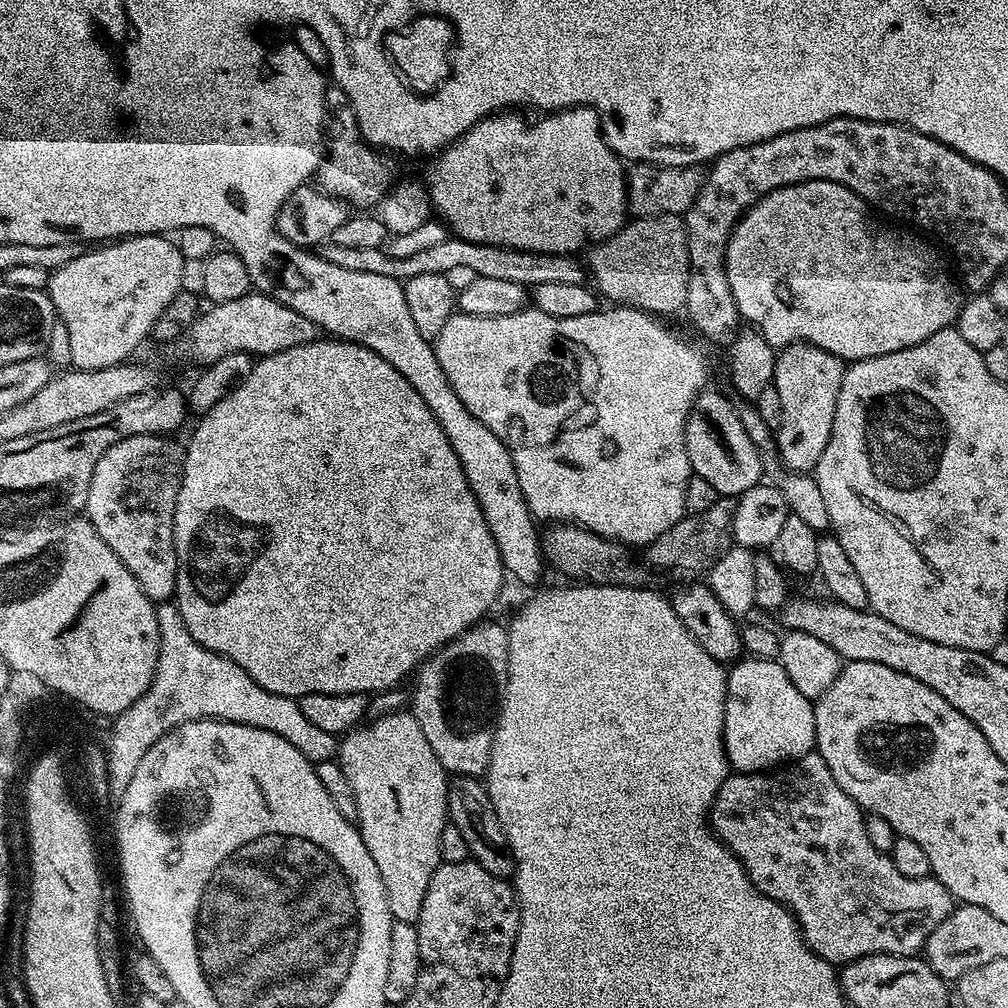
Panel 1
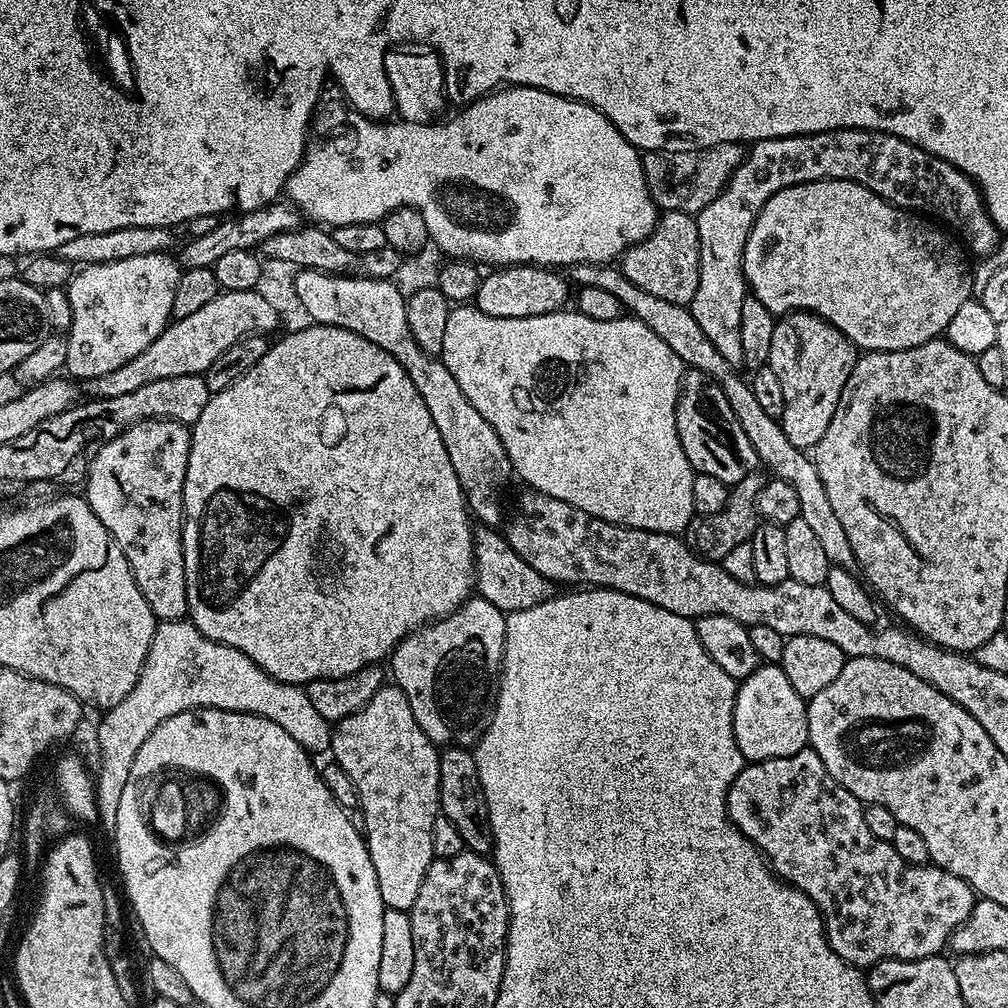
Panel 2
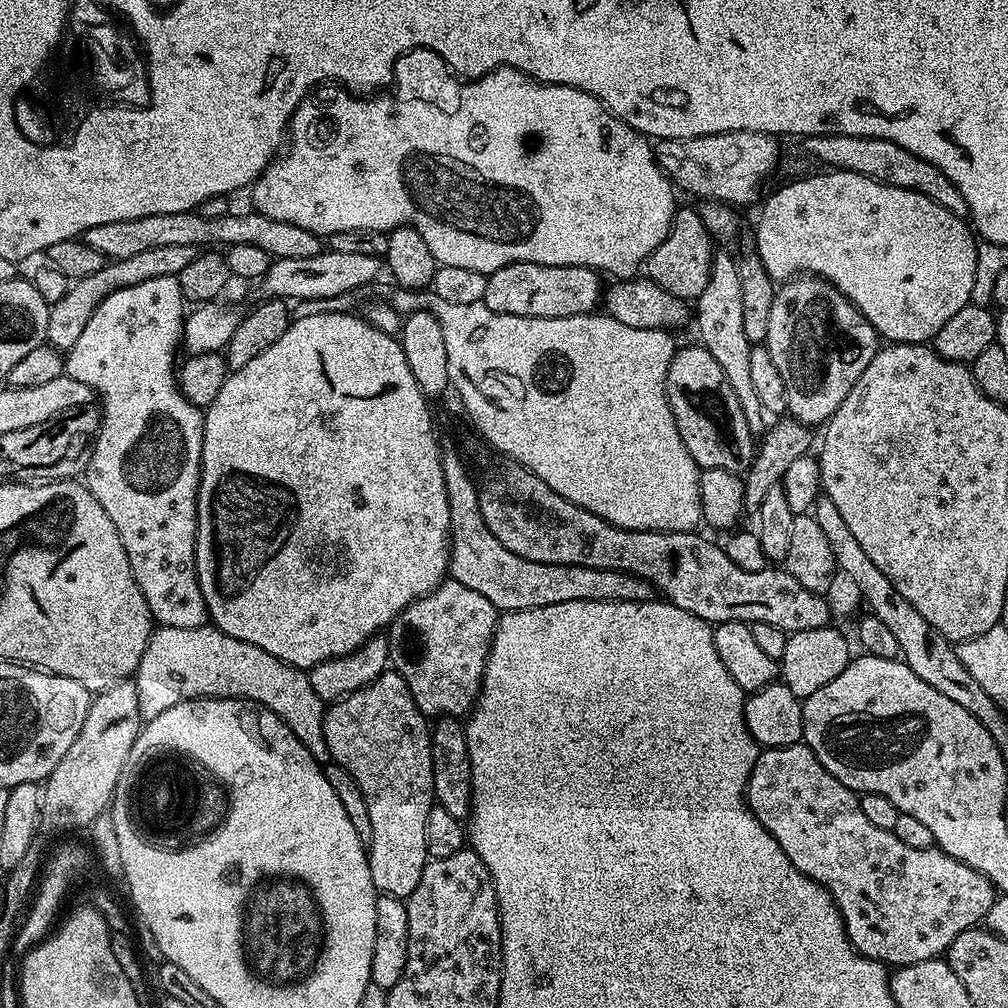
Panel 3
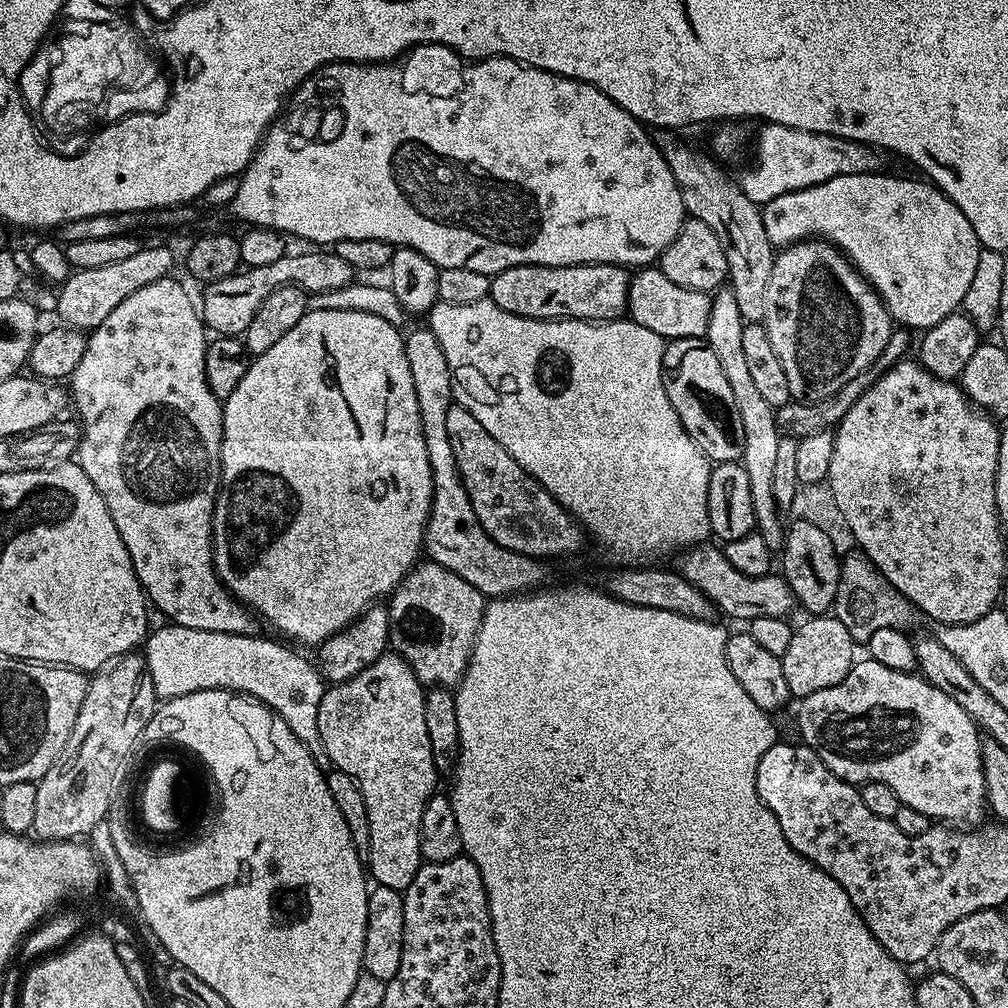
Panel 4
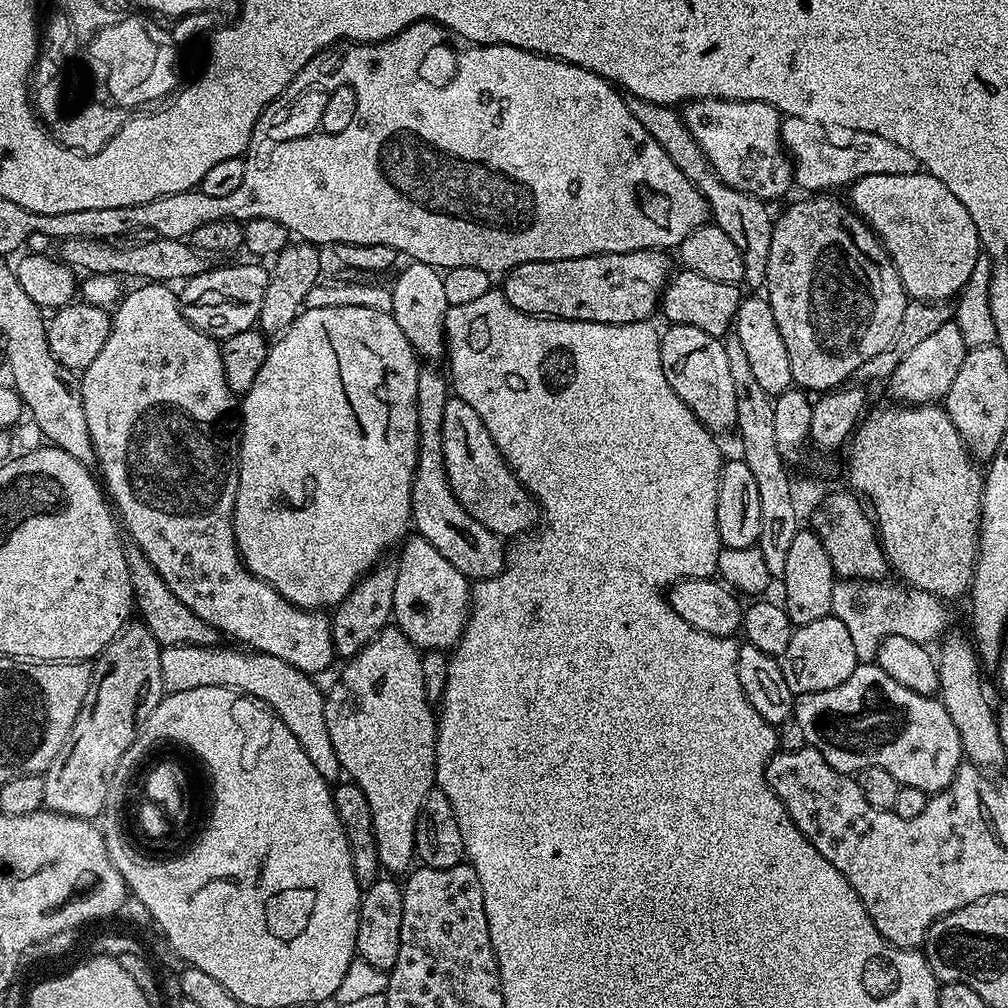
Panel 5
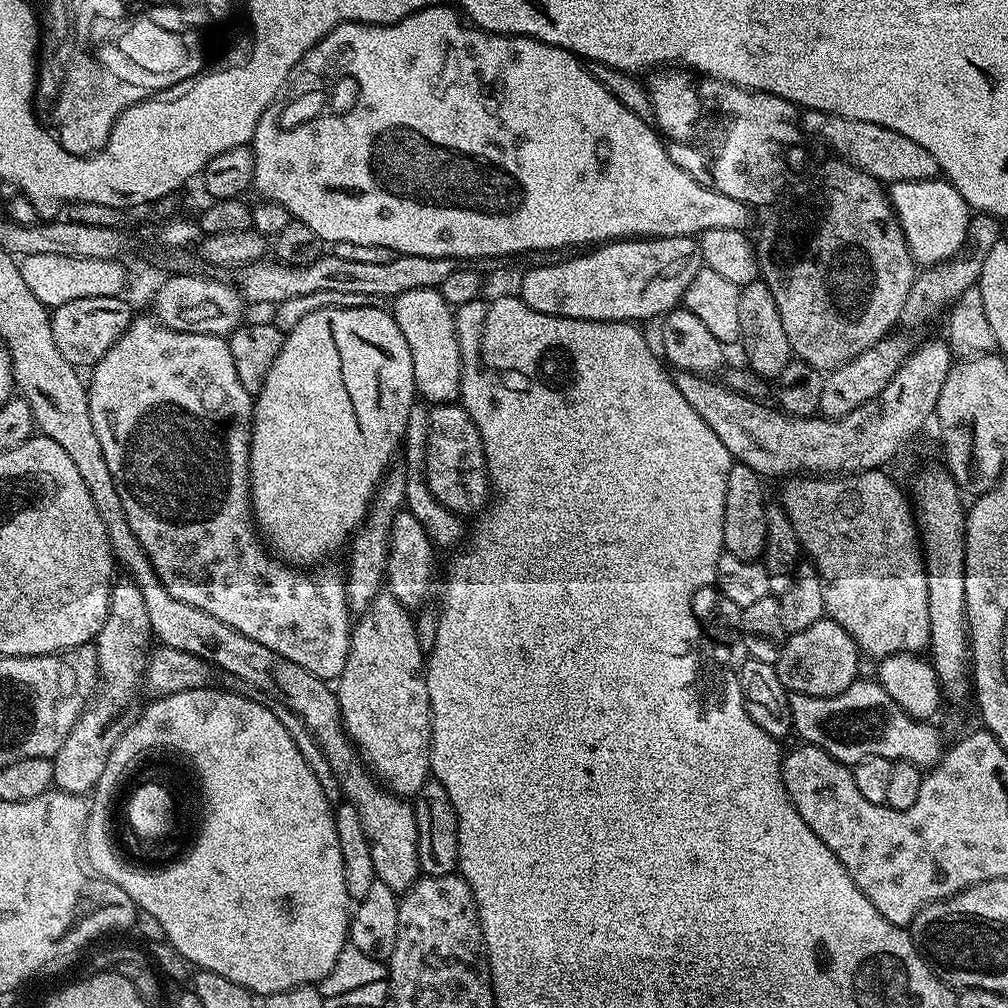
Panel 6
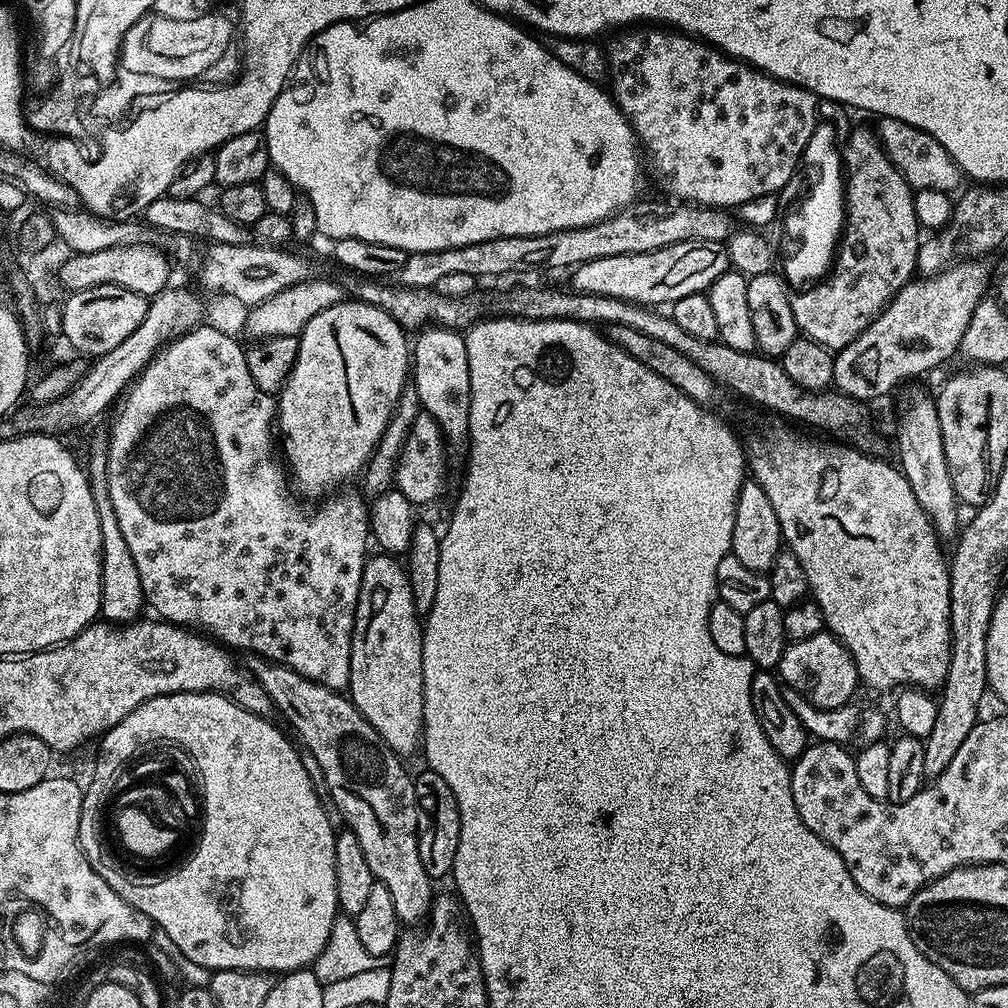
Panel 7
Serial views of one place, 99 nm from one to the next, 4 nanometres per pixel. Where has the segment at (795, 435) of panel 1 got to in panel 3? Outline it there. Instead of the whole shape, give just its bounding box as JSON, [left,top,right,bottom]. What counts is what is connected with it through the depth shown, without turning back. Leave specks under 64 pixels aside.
[766,274,882,426]

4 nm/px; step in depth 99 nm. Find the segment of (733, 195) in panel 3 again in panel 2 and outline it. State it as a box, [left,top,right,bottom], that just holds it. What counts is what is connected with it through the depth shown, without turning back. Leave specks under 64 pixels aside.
[643,142,745,212]

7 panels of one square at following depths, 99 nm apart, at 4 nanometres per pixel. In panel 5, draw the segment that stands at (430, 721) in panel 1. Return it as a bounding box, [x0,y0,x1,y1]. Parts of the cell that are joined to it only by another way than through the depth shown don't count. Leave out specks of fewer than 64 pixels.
[392,534,470,650]

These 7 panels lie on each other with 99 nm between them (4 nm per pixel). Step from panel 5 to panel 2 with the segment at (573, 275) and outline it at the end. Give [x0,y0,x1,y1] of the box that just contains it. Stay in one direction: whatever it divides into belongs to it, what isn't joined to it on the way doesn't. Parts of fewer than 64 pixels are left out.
[474,264,570,318]

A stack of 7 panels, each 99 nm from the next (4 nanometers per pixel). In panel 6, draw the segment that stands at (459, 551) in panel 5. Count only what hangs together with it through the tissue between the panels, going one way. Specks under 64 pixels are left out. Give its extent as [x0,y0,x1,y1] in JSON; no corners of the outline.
[402,402,465,550]

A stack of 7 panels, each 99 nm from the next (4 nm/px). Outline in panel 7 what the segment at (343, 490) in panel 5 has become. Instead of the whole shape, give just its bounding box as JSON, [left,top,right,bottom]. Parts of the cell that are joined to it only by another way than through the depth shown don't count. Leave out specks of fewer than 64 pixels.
[275,298,410,497]

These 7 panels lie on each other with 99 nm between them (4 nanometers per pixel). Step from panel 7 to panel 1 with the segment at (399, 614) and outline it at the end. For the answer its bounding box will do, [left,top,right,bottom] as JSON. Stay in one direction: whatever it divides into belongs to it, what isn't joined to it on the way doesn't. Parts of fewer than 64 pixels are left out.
[338,710,450,924]

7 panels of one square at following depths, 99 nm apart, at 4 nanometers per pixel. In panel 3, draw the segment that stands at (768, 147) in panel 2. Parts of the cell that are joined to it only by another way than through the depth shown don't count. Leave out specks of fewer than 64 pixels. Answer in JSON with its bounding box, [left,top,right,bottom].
[694,136,968,434]

